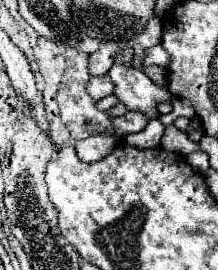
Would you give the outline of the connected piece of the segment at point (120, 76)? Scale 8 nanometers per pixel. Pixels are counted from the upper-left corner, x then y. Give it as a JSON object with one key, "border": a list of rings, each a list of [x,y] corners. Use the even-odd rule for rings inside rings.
{"border":[[[114,62],[108,76],[114,82],[114,94],[120,98],[122,104],[126,104],[128,110],[140,110],[148,118],[156,118],[158,102],[170,100],[170,92],[166,88],[156,86],[144,70],[134,70],[132,66]]]}

